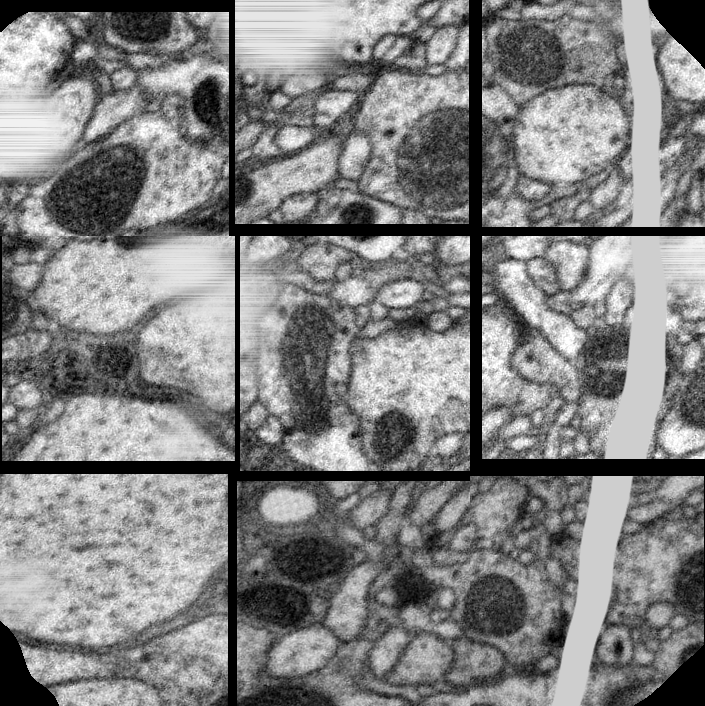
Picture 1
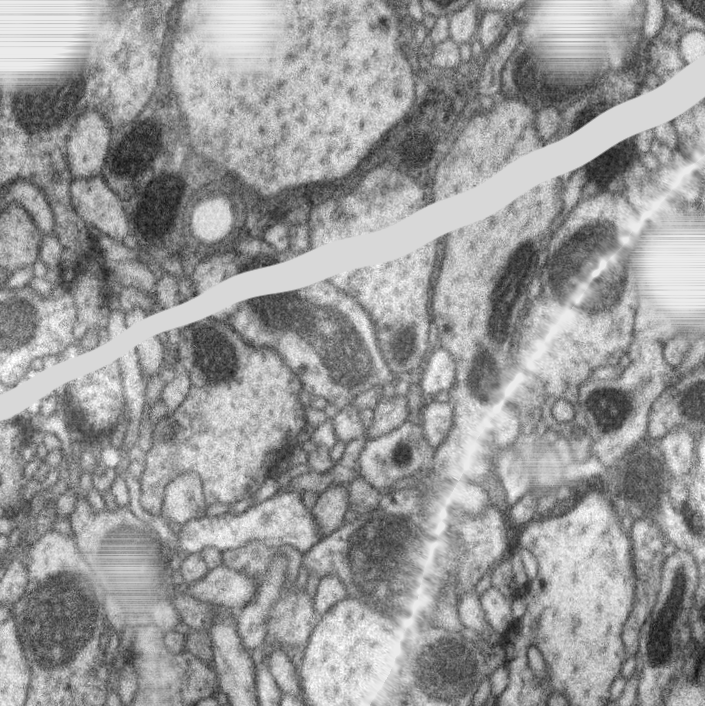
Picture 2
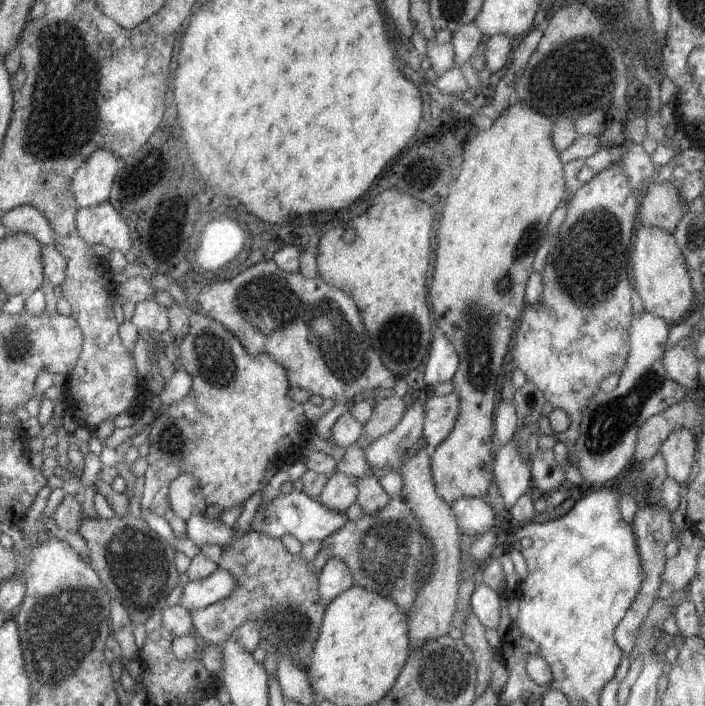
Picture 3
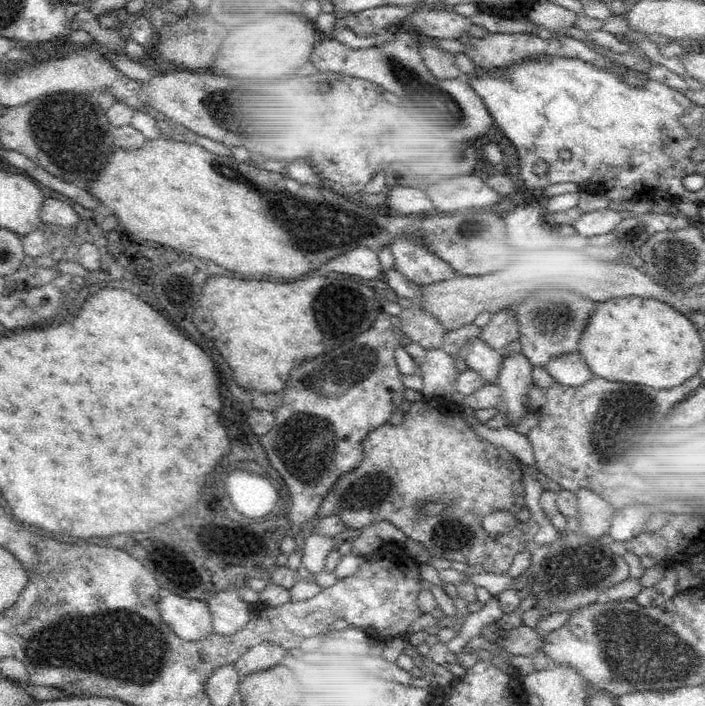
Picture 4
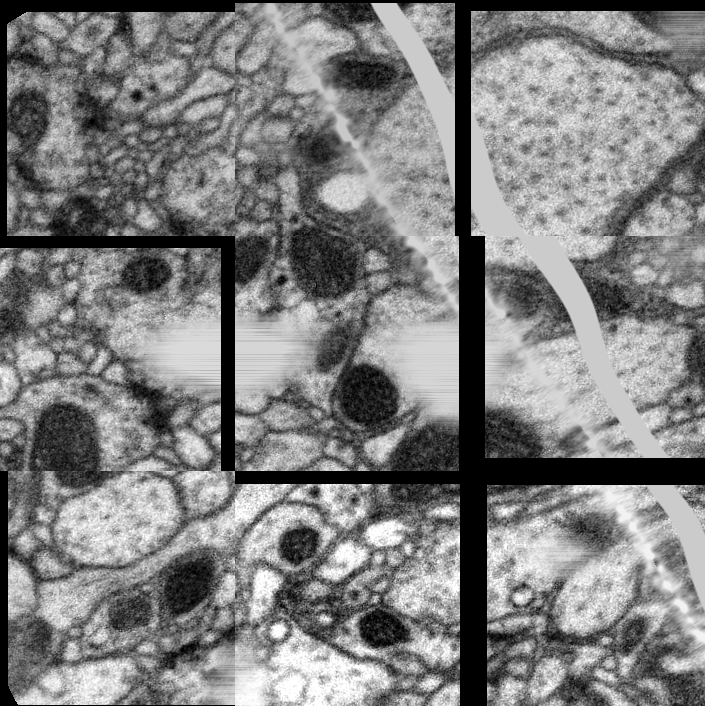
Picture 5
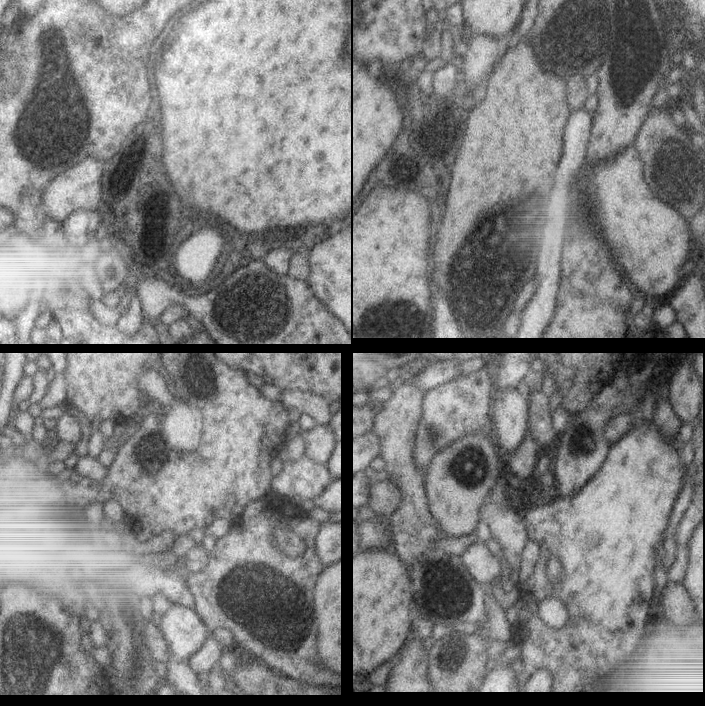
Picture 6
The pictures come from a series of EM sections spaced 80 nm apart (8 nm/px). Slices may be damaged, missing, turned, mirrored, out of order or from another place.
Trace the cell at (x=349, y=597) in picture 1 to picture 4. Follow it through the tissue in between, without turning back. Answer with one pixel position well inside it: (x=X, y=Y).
(x=230, y=613)

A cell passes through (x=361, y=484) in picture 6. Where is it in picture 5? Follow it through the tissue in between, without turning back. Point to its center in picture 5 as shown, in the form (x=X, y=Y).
(x=195, y=450)

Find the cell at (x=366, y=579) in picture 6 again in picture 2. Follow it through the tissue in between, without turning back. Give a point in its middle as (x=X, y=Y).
(x=354, y=661)

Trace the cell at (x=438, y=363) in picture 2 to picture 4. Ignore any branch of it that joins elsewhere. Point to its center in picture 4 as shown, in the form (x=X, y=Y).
(x=361, y=262)

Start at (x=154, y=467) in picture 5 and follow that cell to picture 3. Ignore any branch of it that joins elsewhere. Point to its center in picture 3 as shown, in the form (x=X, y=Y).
(x=334, y=578)

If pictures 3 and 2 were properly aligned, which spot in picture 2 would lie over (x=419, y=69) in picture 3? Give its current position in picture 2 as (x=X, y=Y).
(x=408, y=50)

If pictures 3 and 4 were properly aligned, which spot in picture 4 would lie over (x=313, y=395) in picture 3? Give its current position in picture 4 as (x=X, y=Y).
(x=394, y=393)

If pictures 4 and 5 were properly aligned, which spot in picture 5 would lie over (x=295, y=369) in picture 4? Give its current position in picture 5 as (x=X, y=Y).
(x=375, y=324)

